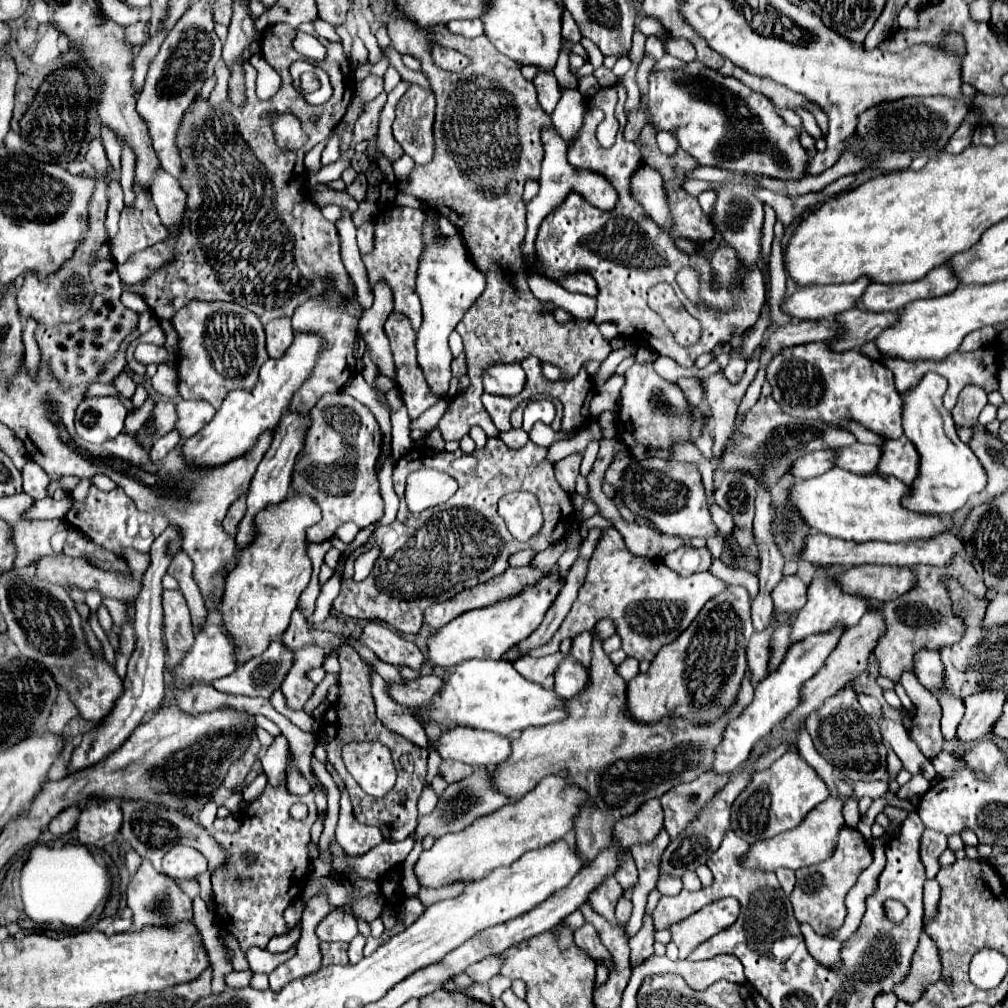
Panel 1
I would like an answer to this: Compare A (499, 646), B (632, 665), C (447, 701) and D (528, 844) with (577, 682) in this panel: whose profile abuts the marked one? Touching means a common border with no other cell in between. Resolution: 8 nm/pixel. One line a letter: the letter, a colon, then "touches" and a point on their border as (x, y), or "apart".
A: apart
B: apart
C: touches (558, 695)
D: apart

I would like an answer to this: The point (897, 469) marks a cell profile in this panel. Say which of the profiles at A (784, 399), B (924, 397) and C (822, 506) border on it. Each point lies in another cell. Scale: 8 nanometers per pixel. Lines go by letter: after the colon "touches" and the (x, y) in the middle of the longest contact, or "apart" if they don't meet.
A: touches (894, 438)
B: touches (918, 456)
C: touches (894, 477)

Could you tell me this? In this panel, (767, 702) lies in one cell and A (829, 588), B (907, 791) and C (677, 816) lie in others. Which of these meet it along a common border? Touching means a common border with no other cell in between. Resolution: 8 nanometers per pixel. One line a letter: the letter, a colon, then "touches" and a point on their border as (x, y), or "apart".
A: touches (818, 634)
B: apart
C: touches (722, 774)

